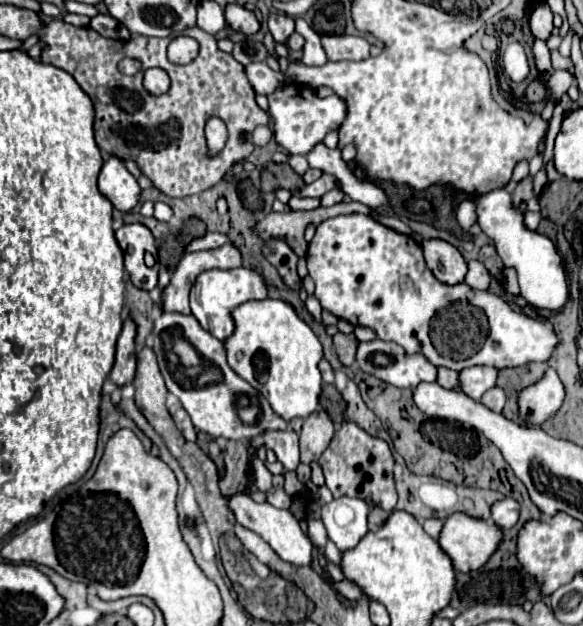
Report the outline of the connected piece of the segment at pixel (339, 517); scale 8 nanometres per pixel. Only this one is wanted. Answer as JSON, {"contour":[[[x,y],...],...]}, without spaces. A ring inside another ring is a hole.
{"contour":[[[350,497],[334,499],[322,505],[322,523],[340,551],[352,549],[368,533],[368,503]]]}

